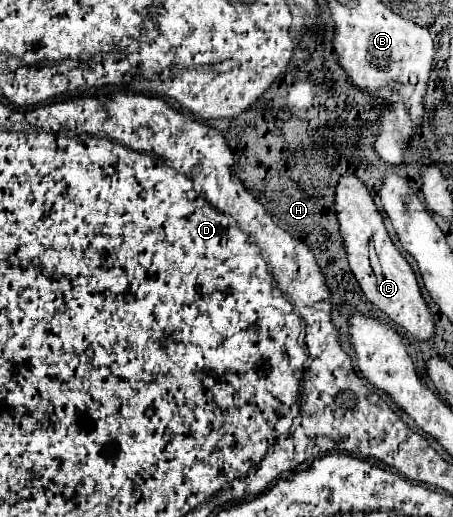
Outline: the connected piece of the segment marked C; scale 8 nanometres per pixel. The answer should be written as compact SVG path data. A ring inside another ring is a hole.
M343 175L335 187L335 213L339 221L339 235L347 253L349 267L363 289L365 297L383 313L389 315L397 325L413 333L417 339L429 339L435 335L433 315L423 301L417 277L409 267L407 259L393 245L379 209L373 203L373 195L361 179L355 175Z

